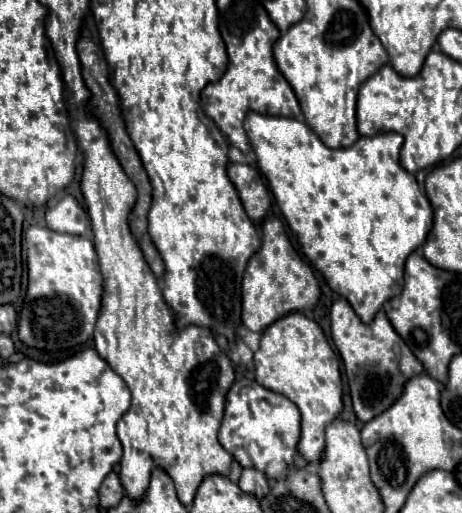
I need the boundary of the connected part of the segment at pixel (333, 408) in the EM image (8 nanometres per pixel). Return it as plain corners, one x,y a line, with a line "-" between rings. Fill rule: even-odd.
290,313
262,333
260,349
254,353
254,365
256,381
262,387
286,395
300,409
298,457
312,465
320,463
324,453
324,427
328,427
342,411
340,363
324,331
306,315

